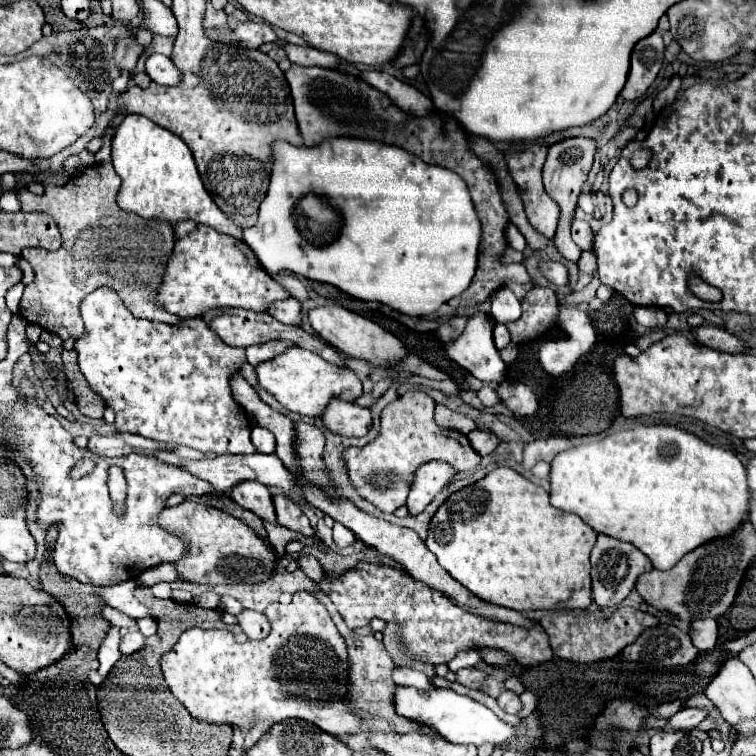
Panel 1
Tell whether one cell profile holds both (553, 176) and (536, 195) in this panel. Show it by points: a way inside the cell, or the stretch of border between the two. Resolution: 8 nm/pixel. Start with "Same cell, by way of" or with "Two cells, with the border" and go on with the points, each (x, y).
Two cells, with the border (549, 148), (543, 167), (543, 185), (548, 196), (556, 202), (560, 209), (558, 227), (553, 239)

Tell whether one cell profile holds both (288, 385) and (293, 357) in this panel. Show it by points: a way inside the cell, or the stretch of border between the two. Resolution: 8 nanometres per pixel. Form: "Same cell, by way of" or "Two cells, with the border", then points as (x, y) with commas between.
Same cell, by way of (287, 371)

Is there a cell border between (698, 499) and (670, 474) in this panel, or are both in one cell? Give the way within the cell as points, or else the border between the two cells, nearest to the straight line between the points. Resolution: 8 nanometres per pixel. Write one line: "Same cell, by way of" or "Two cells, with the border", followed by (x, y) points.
Same cell, by way of (697, 500)

